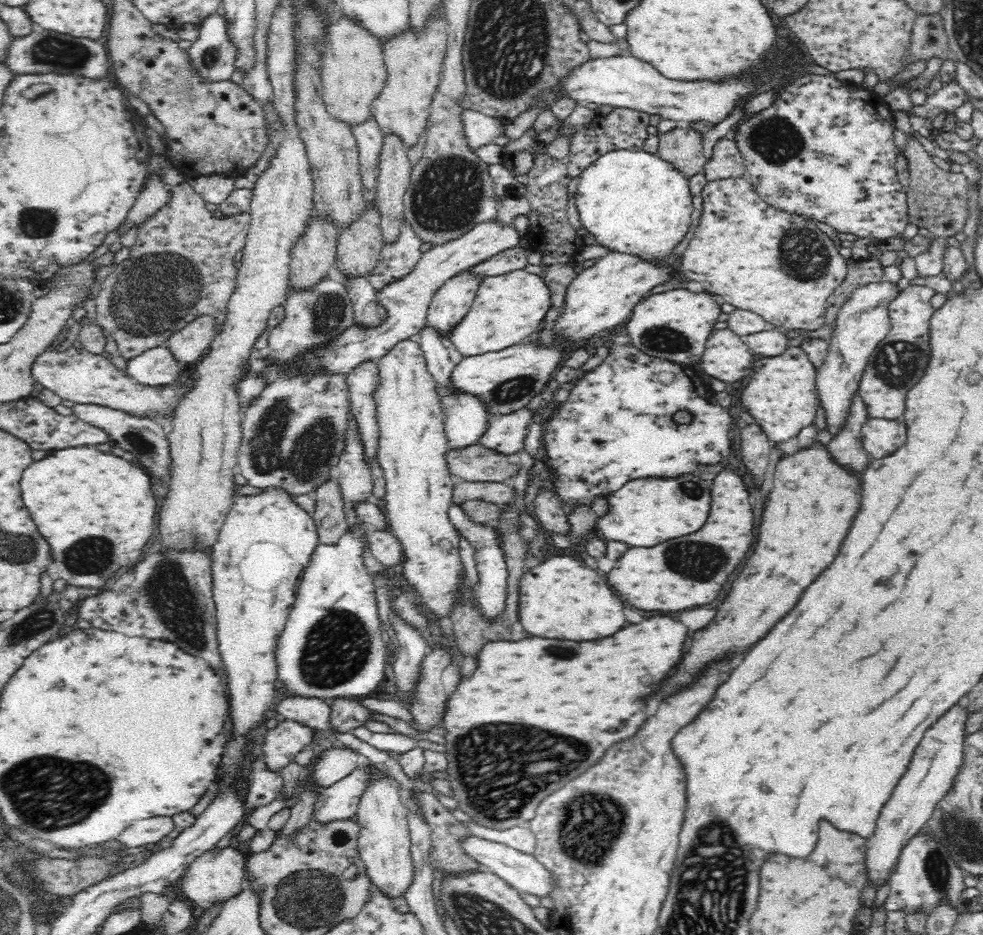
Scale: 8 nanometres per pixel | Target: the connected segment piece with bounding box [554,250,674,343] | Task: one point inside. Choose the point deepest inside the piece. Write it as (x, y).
(604, 295)

